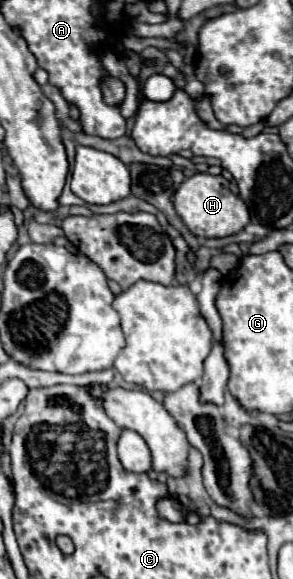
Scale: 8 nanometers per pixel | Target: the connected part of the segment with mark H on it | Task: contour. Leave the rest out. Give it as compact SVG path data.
M195 173L187 177L173 197L177 215L187 229L197 237L227 237L239 233L249 223L249 209L245 201L229 189L229 181L221 175Z

